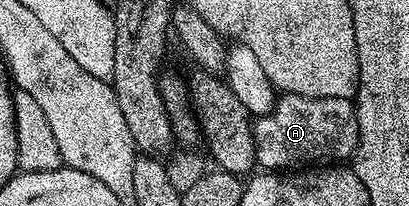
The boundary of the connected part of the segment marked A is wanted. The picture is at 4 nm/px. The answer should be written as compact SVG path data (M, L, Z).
M282 94L276 100L273 111L266 115L256 117L253 125L253 136L255 137L255 145L257 146L257 162L266 172L281 173L286 169L297 169L302 165L309 165L312 159L321 159L317 161L345 161L356 152L357 145L361 141L361 134L359 133L359 125L357 124L357 117L359 111L355 106L353 99L308 99L302 95L286 95Z

